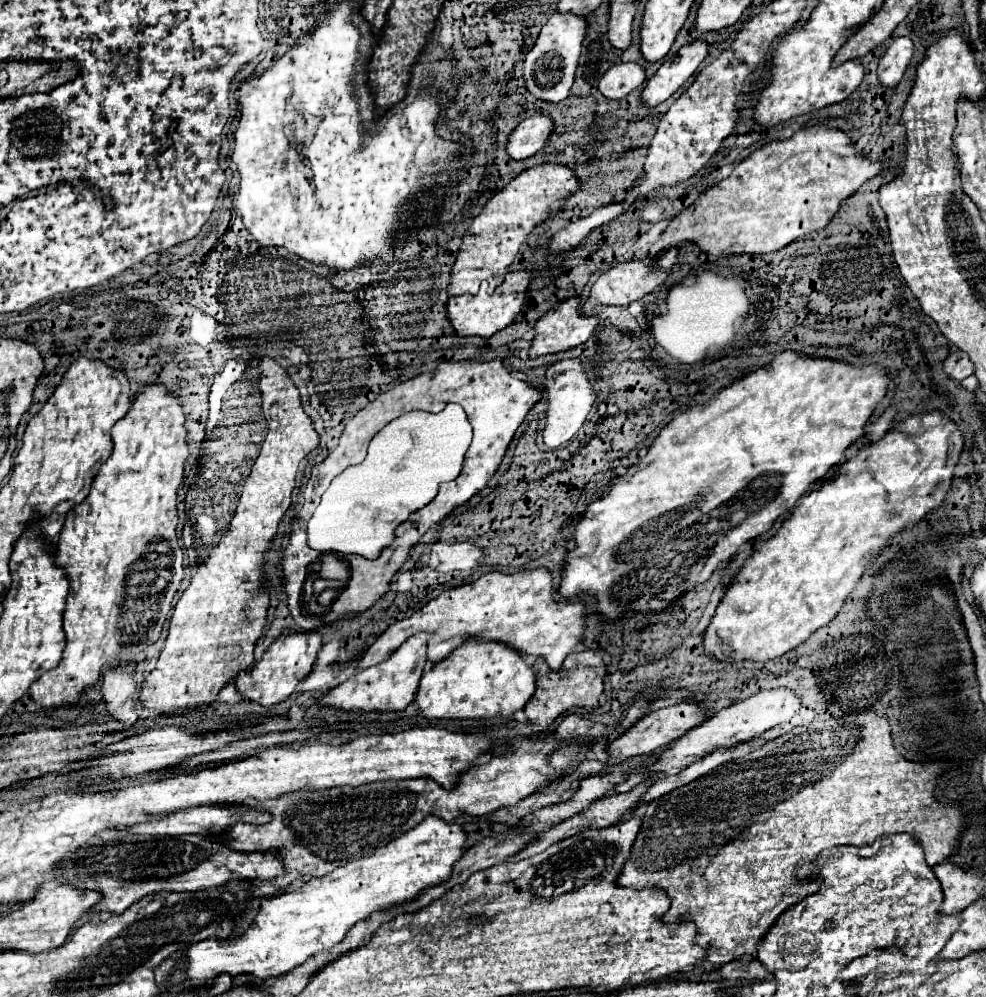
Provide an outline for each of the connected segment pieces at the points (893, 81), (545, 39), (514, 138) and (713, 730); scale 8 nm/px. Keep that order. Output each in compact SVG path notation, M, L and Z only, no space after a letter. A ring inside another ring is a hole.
M898 37L892 41L892 45L886 49L878 63L878 81L884 87L896 87L910 63L910 57L914 53L914 45L908 37Z
M554 13L546 25L542 27L534 47L524 57L524 79L526 89L534 95L534 99L560 103L568 97L570 87L574 83L574 71L578 65L582 41L586 35L588 23L586 19L576 19L576 15L558 15Z
M534 115L524 119L510 135L506 153L510 159L528 159L538 153L552 133L552 121L548 115Z
M768 689L768 691L760 691L752 697L748 697L744 701L732 703L732 705L724 707L722 711L718 711L716 715L712 715L710 719L706 719L704 723L700 723L698 727L690 729L688 735L682 735L672 745L668 745L658 755L658 759L648 767L646 775L676 775L684 767L700 761L702 757L710 755L712 751L720 749L720 747L732 747L732 745L750 741L750 739L762 735L764 731L772 729L776 723L790 721L798 709L800 709L800 699L790 689Z

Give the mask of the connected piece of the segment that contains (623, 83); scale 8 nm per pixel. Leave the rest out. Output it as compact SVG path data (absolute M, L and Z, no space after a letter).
M636 63L612 65L600 79L598 91L606 99L624 99L630 91L644 83L644 69Z

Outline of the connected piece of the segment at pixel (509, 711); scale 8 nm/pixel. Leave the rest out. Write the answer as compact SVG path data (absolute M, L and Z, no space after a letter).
M464 643L452 659L424 671L416 693L416 705L426 719L492 719L514 717L534 695L534 671L524 655L500 647L500 643Z

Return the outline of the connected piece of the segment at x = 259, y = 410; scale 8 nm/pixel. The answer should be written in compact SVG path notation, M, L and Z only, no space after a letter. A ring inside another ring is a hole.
M250 359L244 371L240 371L240 363L228 361L224 371L214 379L208 401L210 413L230 415L230 425L238 425L252 439L254 451L250 455L250 465L244 469L240 491L236 491L236 499L232 499L232 511L186 519L192 523L192 527L184 527L182 541L188 553L196 555L196 561L190 565L192 583L184 593L180 593L170 619L166 645L156 661L156 669L146 677L140 693L142 705L152 709L156 715L182 713L200 705L212 705L224 685L234 681L240 671L252 669L254 645L262 637L268 609L268 595L260 589L264 555L278 531L280 519L290 507L290 495L294 491L300 461L318 447L318 433L302 409L298 389L274 359Z

